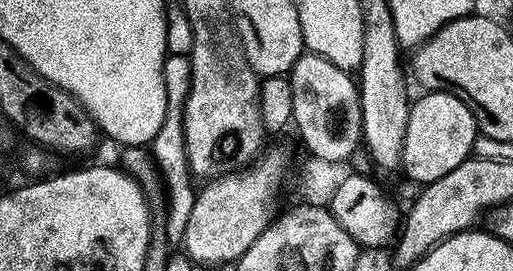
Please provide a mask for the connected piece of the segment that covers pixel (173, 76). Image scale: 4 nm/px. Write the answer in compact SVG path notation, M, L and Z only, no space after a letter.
M169 54L164 60L164 80L165 85L168 88L169 101L167 115L164 117L164 121L159 128L158 133L154 137L154 140L150 143L150 152L153 161L156 163L157 170L161 175L161 180L164 186L164 199L167 199L166 205L166 219L163 220L163 227L165 235L167 235L167 241L169 246L177 246L184 238L186 225L189 223L190 212L194 207L194 199L197 195L195 186L192 187L192 181L194 182L194 175L190 169L188 169L188 158L185 151L185 139L184 139L184 101L189 91L189 79L192 76L192 63L191 58L187 54Z

